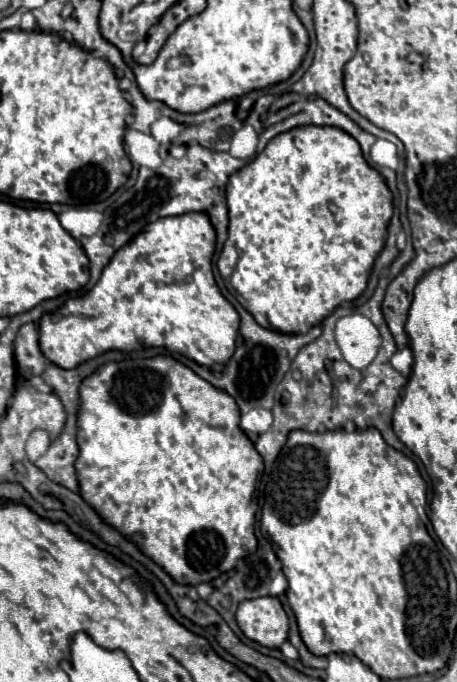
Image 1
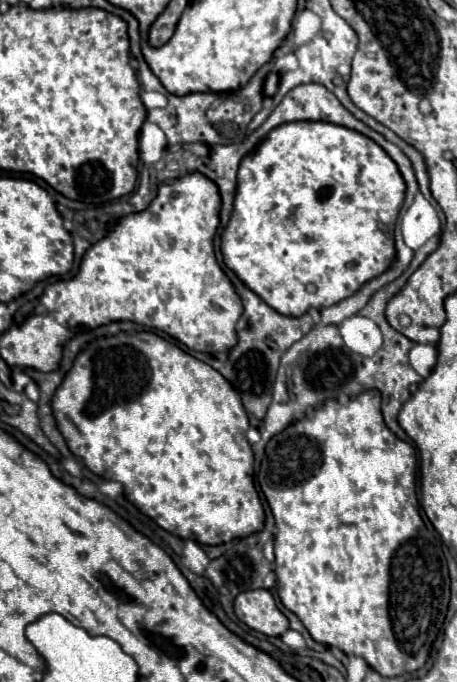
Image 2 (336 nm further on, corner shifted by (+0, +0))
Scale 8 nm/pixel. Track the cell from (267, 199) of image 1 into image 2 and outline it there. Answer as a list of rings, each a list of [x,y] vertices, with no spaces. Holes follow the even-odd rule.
[[[294,121],[294,123],[284,123],[276,129],[272,129],[266,139],[252,151],[248,153],[238,171],[238,189],[234,197],[234,209],[228,225],[222,231],[222,255],[224,263],[250,287],[272,305],[272,309],[280,309],[280,313],[308,313],[310,307],[322,309],[328,305],[334,305],[350,295],[354,295],[366,281],[382,275],[388,271],[396,259],[396,249],[394,249],[394,225],[396,217],[400,213],[400,207],[404,203],[404,193],[406,193],[406,183],[398,171],[398,165],[386,155],[386,151],[376,145],[372,139],[366,135],[334,125],[334,123],[324,123],[324,121]]]

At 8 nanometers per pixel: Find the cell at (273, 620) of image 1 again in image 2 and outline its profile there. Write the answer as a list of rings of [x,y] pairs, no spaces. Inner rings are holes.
[[[252,589],[238,593],[234,599],[234,613],[248,627],[280,637],[288,629],[286,615],[276,607],[276,601],[268,589]]]

